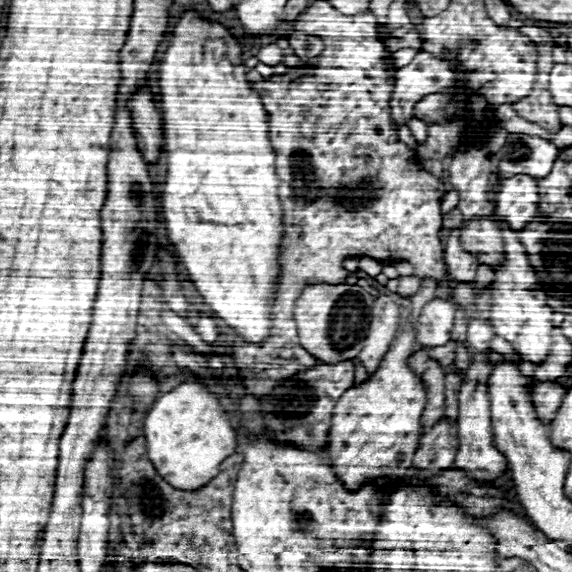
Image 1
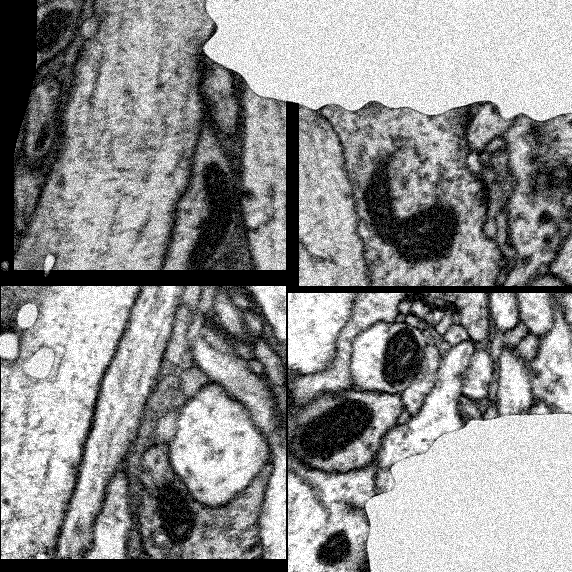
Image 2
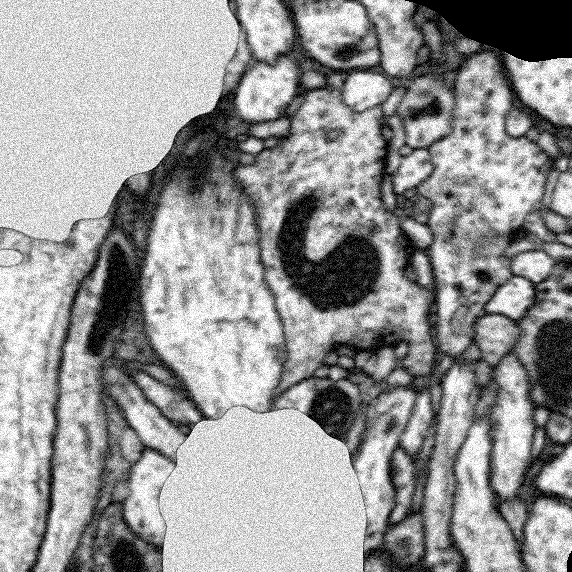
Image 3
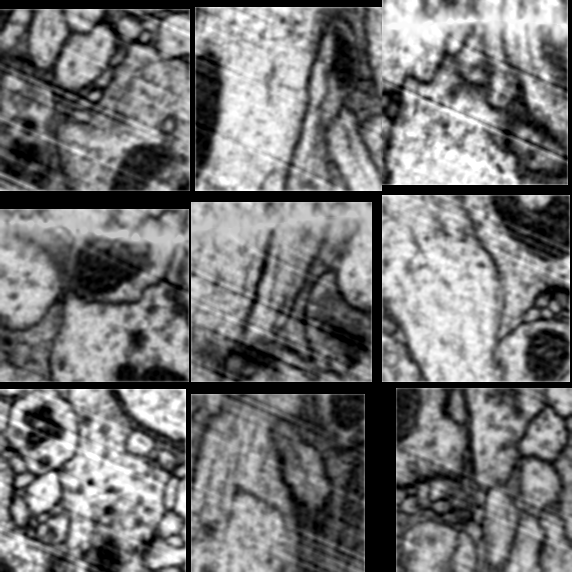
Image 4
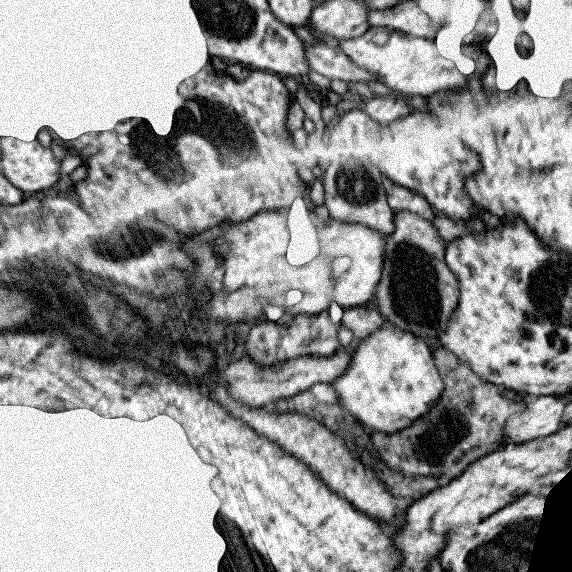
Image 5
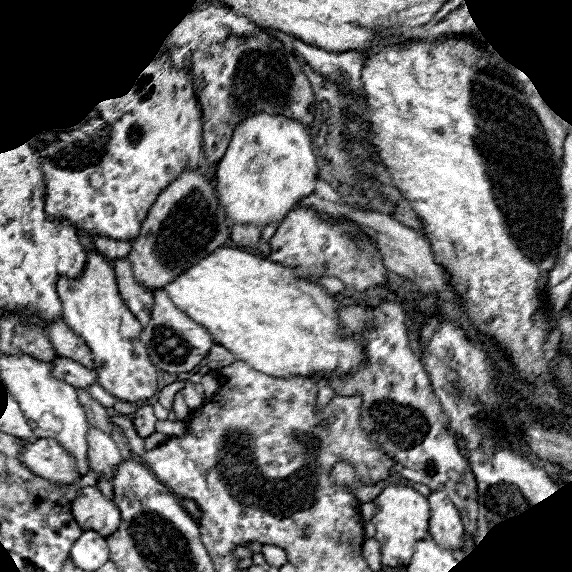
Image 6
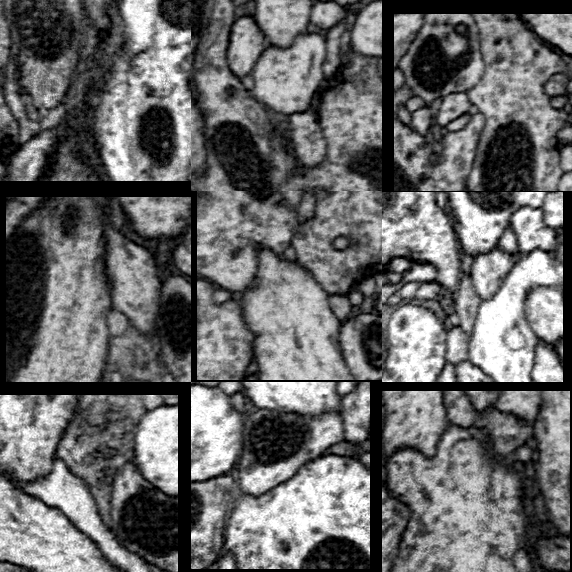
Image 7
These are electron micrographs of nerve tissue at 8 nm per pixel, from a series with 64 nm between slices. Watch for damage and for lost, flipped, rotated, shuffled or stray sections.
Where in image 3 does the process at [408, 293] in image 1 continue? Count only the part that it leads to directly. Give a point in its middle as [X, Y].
[396, 379]

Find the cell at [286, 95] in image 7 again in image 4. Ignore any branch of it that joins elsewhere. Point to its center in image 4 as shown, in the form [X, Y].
[84, 59]

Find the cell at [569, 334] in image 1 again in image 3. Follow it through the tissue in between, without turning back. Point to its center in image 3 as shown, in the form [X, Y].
[560, 432]

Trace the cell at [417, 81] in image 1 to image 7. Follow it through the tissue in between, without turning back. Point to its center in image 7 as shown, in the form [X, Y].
[453, 107]

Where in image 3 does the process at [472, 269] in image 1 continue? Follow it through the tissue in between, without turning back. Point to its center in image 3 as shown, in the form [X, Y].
[485, 185]

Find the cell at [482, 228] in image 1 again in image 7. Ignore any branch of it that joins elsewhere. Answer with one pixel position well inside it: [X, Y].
[551, 318]

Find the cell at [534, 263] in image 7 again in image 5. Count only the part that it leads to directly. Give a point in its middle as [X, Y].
[411, 65]

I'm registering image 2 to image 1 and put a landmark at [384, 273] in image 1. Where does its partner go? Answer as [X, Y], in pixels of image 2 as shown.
[434, 317]

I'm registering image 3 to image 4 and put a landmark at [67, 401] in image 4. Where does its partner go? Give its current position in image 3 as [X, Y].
[453, 76]

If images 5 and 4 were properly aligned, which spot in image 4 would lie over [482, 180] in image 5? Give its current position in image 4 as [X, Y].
[420, 81]

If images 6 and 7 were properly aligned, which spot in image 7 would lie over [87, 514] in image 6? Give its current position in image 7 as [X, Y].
[539, 236]

